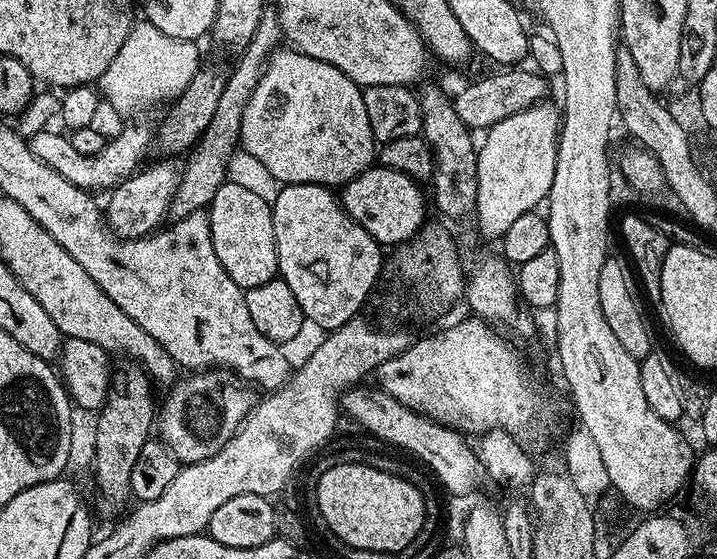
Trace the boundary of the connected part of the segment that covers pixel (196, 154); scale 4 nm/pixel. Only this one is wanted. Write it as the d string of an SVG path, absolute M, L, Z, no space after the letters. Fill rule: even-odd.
M265 11L258 22L258 30L254 30L254 38L250 38L250 42L239 53L240 61L234 66L231 65L226 90L222 90L222 98L218 98L218 110L214 110L214 118L210 118L210 126L206 126L195 147L187 153L188 161L182 164L180 181L172 205L168 208L168 216L173 221L186 218L191 212L207 209L214 194L218 194L220 187L225 184L227 176L224 175L228 172L228 163L231 162L232 155L238 152L240 126L242 114L246 110L246 102L250 102L250 94L254 94L268 60L281 44L280 20L275 11Z

